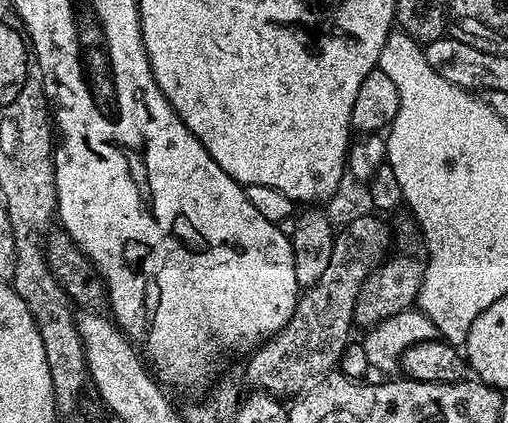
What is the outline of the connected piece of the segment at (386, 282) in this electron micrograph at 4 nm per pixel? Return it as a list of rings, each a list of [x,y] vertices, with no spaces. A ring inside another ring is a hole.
[[[418,238],[406,240],[397,248],[398,245],[360,286],[360,294],[354,303],[354,324],[362,327],[362,330],[373,328],[375,324],[384,322],[384,318],[392,318],[392,314],[400,314],[405,308],[415,307],[425,280],[426,249]]]

